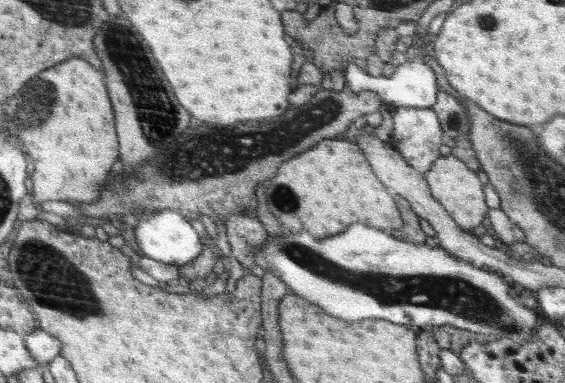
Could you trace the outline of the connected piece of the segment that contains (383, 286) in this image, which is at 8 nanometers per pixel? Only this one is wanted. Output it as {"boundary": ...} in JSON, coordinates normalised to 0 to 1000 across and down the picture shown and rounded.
{"boundary":[[[634,582],[634,587],[623,587],[619,598],[612,598],[612,608],[602,608],[602,614],[591,614],[591,619],[577,619],[577,624],[556,624],[545,603],[533,603],[531,608],[520,608],[504,601],[497,616],[478,621],[465,629],[465,637],[448,661],[448,681],[451,692],[457,692],[462,710],[476,702],[490,718],[492,728],[497,728],[515,760],[513,765],[554,791],[565,796],[566,807],[584,817],[588,828],[598,828],[598,833],[609,833],[609,838],[637,838],[637,833],[683,833],[683,838],[694,838],[703,849],[726,851],[726,856],[740,859],[781,859],[782,851],[800,849],[812,862],[823,862],[839,872],[871,875],[885,885],[904,885],[912,901],[913,896],[933,896],[943,875],[956,859],[958,820],[942,804],[927,802],[927,794],[913,791],[903,765],[899,765],[899,739],[878,718],[878,710],[865,705],[864,700],[851,700],[841,695],[828,679],[816,679],[804,663],[796,666],[786,648],[775,640],[773,645],[761,645],[756,637],[733,640],[729,632],[712,629],[708,621],[699,621],[692,606],[673,603],[673,598],[662,598],[655,587],[644,587],[644,582]]]}

